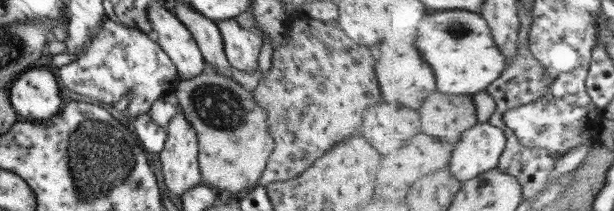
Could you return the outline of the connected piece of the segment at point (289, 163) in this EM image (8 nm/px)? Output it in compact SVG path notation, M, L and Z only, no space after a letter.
M295 17L291 21L291 28L289 29L289 41L286 45L280 45L276 47L271 54L271 67L266 72L264 79L260 80L258 86L251 92L253 100L256 101L256 105L266 113L266 125L268 125L268 133L274 141L273 150L270 152L268 159L265 163L265 168L262 170L260 179L258 180L258 186L265 186L270 182L286 181L288 178L293 178L295 175L302 173L305 169L308 169L313 161L316 161L325 151L328 151L332 145L344 141L346 137L352 137L358 133L358 125L362 121L362 111L364 107L368 105L374 105L376 101L380 101L380 93L378 93L378 85L376 85L376 77L374 77L374 64L375 53L374 50L367 47L357 45L352 42L340 29L334 21L328 21L323 23L317 20L310 20L308 17Z

